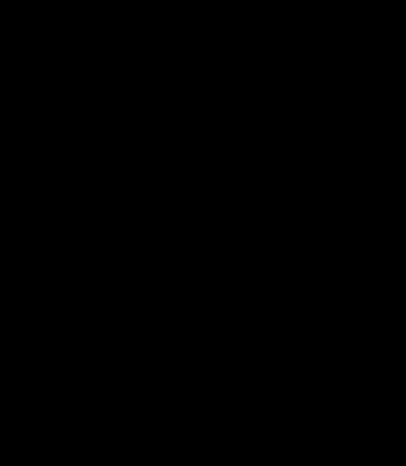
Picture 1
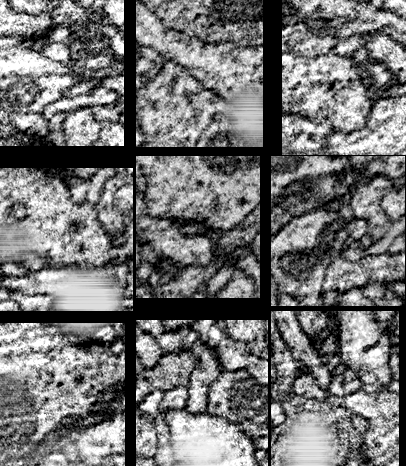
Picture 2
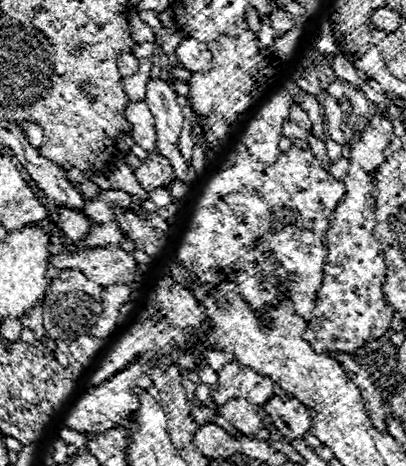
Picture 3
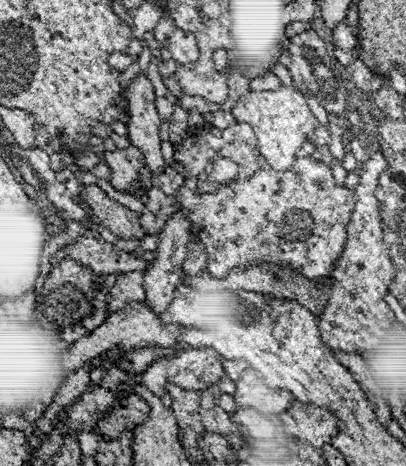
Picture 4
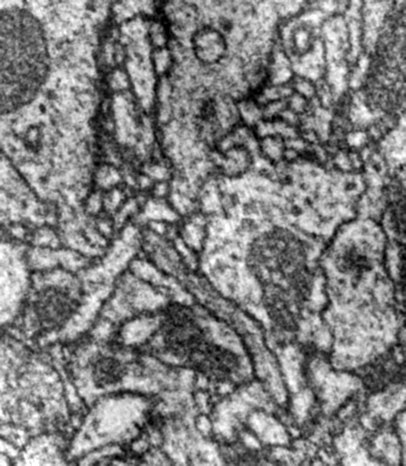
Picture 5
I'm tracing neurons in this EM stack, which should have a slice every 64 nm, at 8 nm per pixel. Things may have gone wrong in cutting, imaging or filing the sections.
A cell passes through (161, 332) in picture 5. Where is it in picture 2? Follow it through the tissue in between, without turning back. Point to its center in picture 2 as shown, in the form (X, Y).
(298, 257)

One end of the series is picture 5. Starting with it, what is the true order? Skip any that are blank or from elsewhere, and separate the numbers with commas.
5, 2, 3, 4

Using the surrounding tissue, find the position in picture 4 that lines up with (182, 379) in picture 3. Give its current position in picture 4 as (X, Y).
(199, 389)

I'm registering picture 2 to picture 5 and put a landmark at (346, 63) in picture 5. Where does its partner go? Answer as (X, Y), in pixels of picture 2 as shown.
(45, 55)

